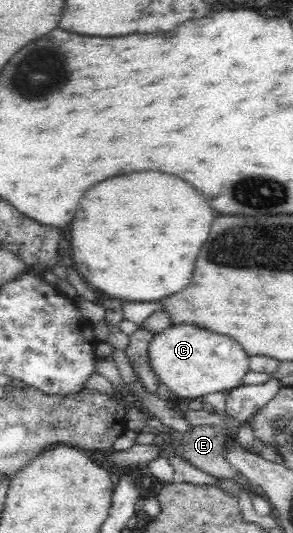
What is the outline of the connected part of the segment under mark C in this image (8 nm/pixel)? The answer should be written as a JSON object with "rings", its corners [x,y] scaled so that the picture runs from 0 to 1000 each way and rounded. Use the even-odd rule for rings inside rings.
{"rings":[[[662,606],[587,610],[563,621],[529,627],[515,644],[505,647],[505,668],[522,698],[536,704],[546,717],[556,717],[580,730],[594,749],[683,749],[713,737],[747,737],[819,726],[829,722],[833,707],[853,696],[846,679],[850,666],[823,655],[809,640],[761,625],[734,625],[720,617]]]}

